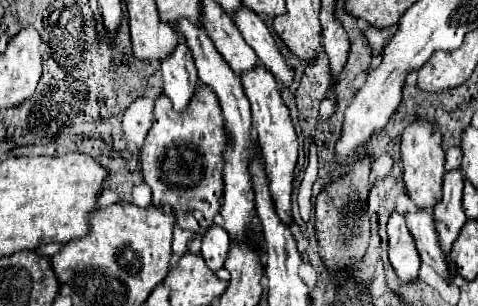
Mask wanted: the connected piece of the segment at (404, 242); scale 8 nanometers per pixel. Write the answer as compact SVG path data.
M396 210L388 220L388 254L392 268L402 280L412 280L418 276L420 256L414 248L414 238L406 228L404 214Z

